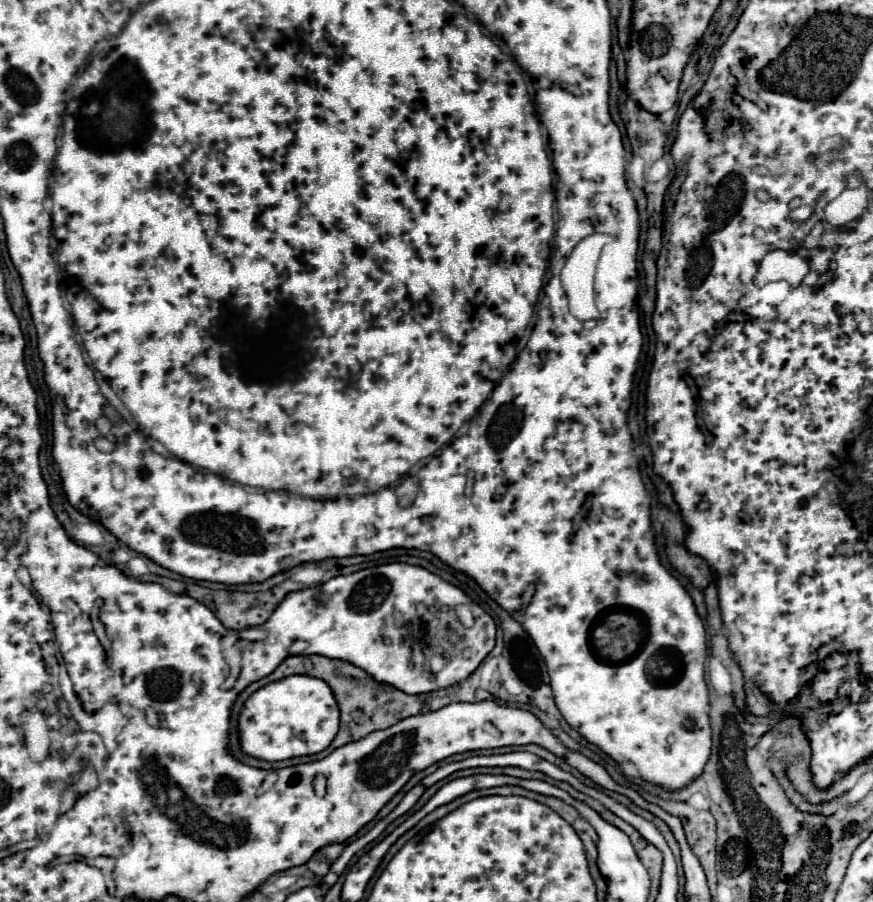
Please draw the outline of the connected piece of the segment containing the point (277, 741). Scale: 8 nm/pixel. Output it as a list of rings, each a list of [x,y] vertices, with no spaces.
[[[291,675],[265,685],[247,699],[239,715],[239,729],[243,751],[257,759],[283,761],[313,755],[323,751],[337,735],[339,707],[325,681],[307,675]]]

